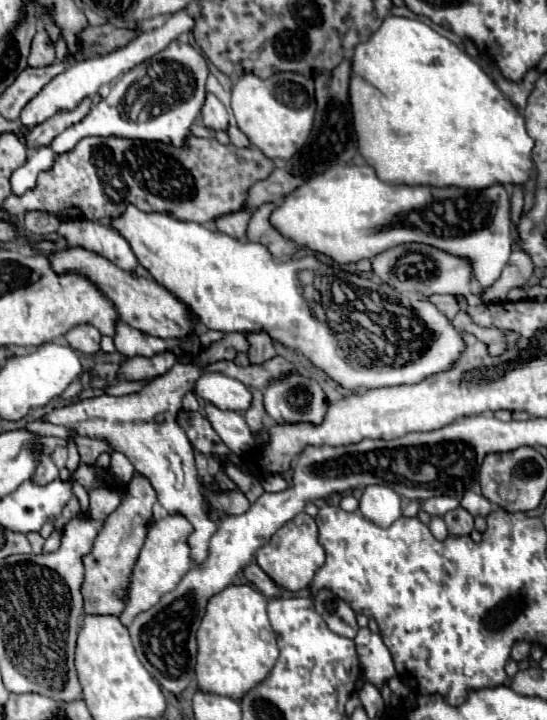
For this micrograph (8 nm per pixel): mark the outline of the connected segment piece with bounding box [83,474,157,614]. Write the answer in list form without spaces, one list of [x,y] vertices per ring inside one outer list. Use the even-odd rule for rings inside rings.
[[[135,474],[127,484],[127,494],[119,508],[107,518],[103,530],[99,532],[95,546],[89,556],[83,558],[85,564],[85,582],[83,582],[83,600],[85,600],[85,614],[121,614],[125,604],[121,596],[127,592],[127,584],[131,578],[131,570],[135,560],[145,544],[149,522],[153,520],[153,504],[157,502],[157,494],[151,482]]]

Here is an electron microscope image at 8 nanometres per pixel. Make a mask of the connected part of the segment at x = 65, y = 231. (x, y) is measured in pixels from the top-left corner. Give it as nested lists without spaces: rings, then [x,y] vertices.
[[[63,220],[57,234],[65,238],[67,248],[87,248],[107,260],[111,260],[121,270],[133,272],[137,268],[137,258],[129,242],[107,222],[91,220]]]

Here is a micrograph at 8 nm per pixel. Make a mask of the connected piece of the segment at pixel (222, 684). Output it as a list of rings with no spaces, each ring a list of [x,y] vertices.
[[[231,584],[211,596],[207,612],[197,632],[197,682],[207,692],[243,698],[247,688],[255,688],[279,658],[275,632],[267,620],[267,598],[251,584]]]

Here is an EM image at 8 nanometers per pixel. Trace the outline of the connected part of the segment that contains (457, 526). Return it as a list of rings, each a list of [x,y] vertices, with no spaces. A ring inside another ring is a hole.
[[[457,508],[457,510],[451,510],[447,512],[445,516],[445,522],[447,522],[447,530],[449,534],[471,534],[473,530],[473,516],[465,510],[465,508]]]

